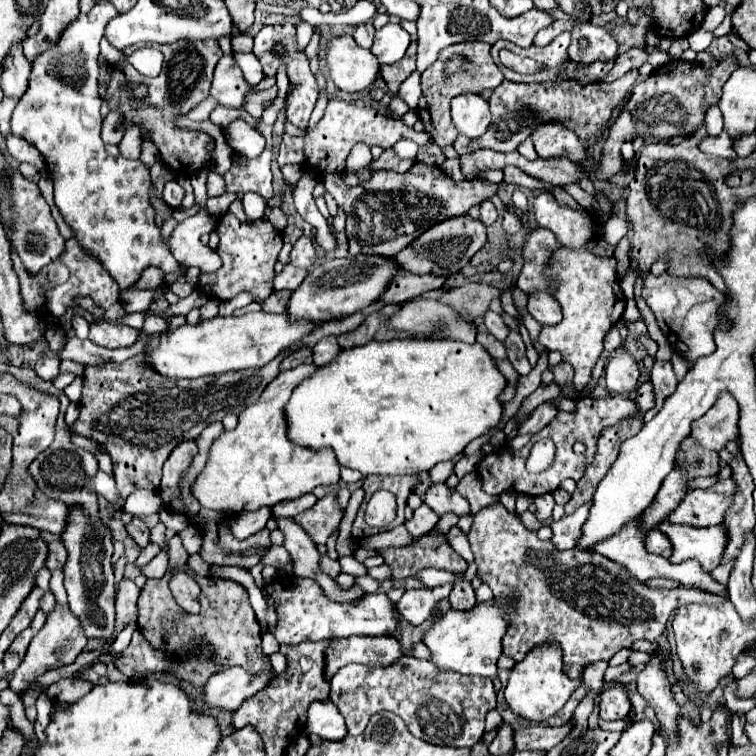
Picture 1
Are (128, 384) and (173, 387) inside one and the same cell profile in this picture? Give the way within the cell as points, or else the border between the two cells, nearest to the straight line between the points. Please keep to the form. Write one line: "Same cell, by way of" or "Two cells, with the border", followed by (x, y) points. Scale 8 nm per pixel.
Same cell, by way of (150, 390)

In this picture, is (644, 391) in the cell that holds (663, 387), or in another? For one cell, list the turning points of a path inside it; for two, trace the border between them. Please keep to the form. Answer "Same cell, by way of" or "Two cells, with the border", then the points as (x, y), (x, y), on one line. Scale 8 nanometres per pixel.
Two cells, with the border (643, 415), (648, 410), (651, 410), (655, 404), (653, 386), (649, 381)

